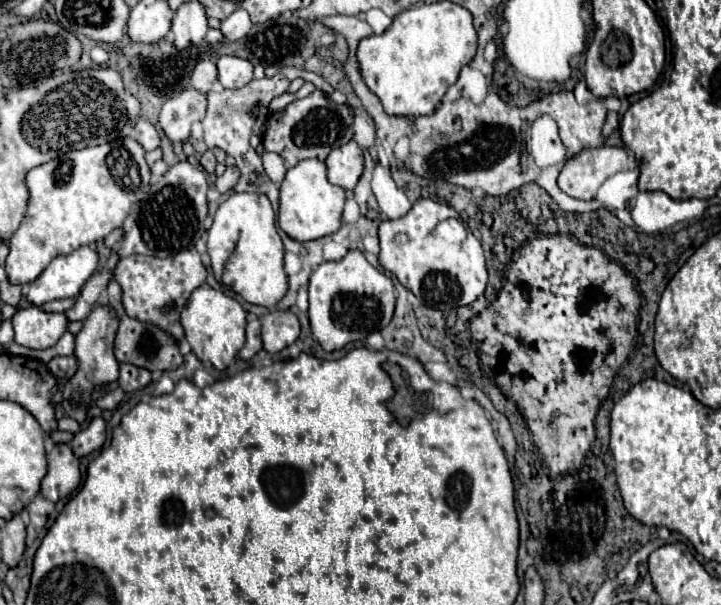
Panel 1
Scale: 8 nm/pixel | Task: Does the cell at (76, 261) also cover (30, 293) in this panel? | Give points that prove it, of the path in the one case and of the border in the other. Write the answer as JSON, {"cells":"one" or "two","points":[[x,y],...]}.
{"cells":"one","points":[[55,278]]}

